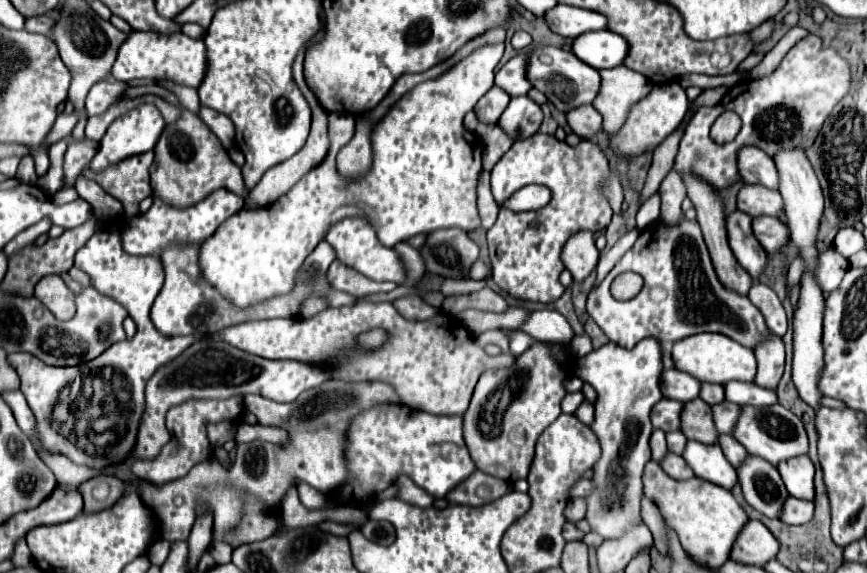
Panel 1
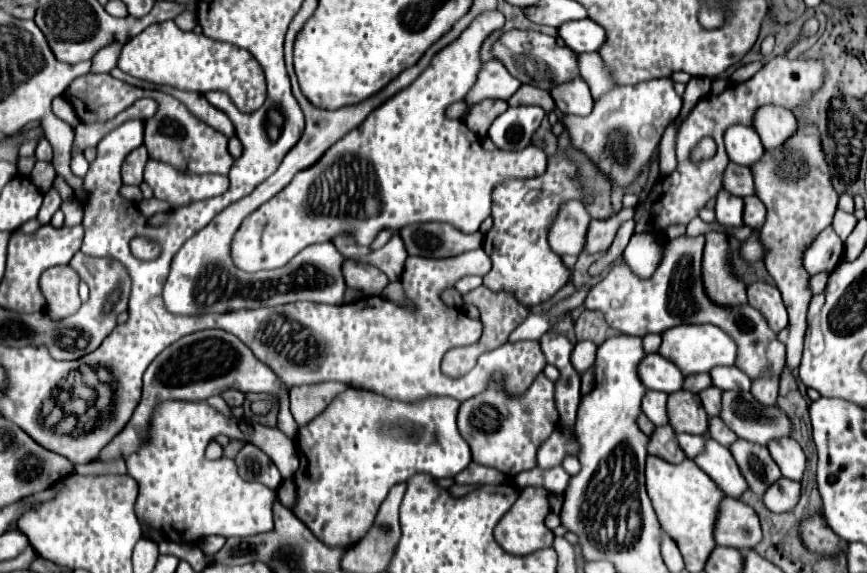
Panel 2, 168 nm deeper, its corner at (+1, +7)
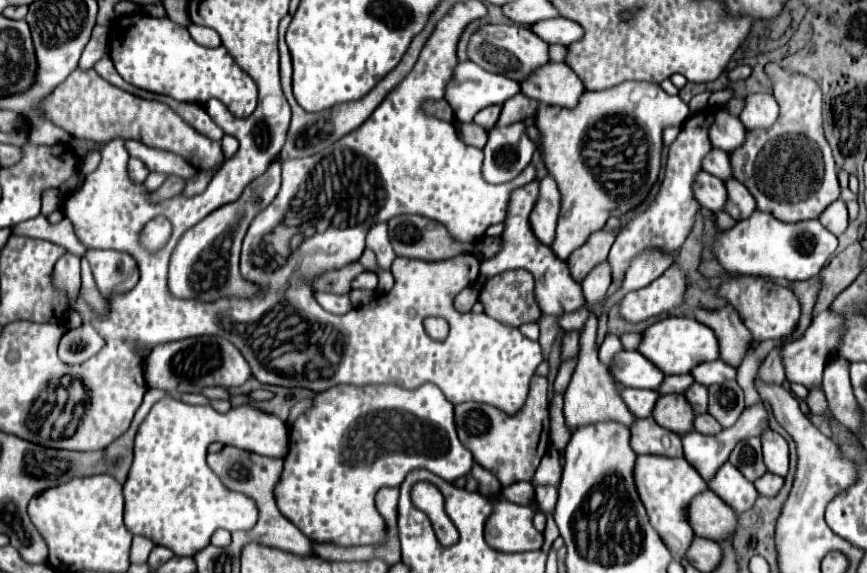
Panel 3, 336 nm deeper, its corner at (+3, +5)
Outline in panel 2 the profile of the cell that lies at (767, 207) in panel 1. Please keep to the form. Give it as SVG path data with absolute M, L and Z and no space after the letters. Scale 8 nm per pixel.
M739 164L727 166L727 172L723 174L723 188L739 198L747 198L747 196L757 194L751 168L741 168Z

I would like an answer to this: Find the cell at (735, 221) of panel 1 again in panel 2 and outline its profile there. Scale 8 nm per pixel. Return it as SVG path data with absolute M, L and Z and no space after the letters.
M727 190L719 192L717 206L715 206L715 216L717 216L717 222L731 236L731 232L735 228L743 226L743 200L739 200L737 196L731 196Z

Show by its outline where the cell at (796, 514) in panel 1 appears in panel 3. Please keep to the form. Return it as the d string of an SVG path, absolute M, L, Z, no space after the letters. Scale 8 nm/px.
M765 472L761 478L757 478L755 482L755 488L761 496L775 496L781 486L783 486L783 478L777 476L777 474L771 474L771 472Z

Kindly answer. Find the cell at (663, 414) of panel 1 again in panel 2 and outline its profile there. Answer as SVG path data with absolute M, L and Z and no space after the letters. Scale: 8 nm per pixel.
M649 390L641 402L641 410L645 416L655 424L655 426L667 426L669 416L667 416L667 394L665 392L655 392Z

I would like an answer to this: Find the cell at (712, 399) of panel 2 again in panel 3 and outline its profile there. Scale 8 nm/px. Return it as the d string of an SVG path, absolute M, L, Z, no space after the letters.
M701 384L689 386L689 390L685 390L685 398L691 404L695 414L707 412L707 388L705 386L701 386Z

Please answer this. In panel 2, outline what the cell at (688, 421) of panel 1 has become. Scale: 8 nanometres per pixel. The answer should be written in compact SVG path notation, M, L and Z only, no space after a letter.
M689 390L669 394L667 412L671 416L669 424L675 432L701 434L701 436L709 432L709 416L701 406L699 396Z

